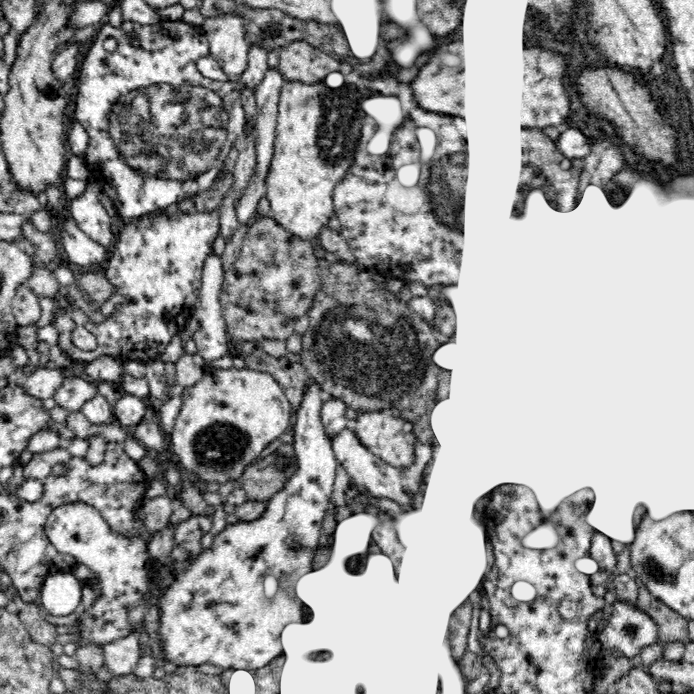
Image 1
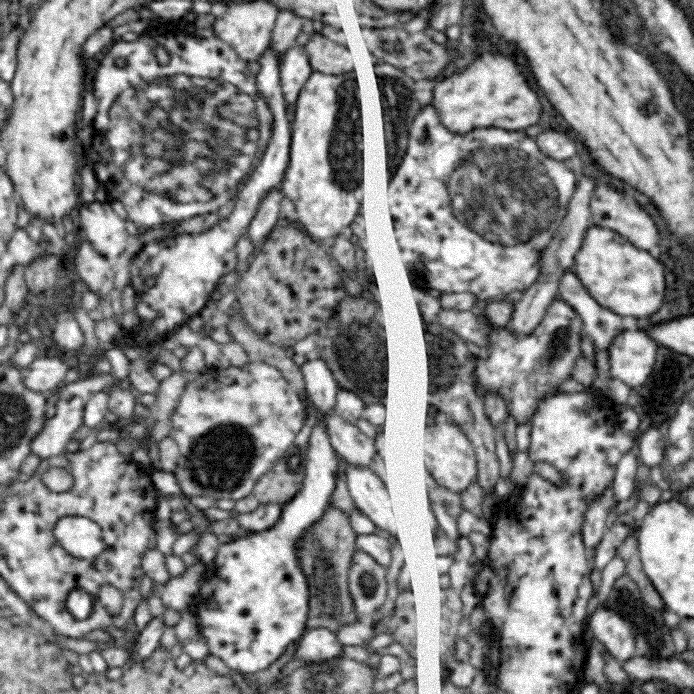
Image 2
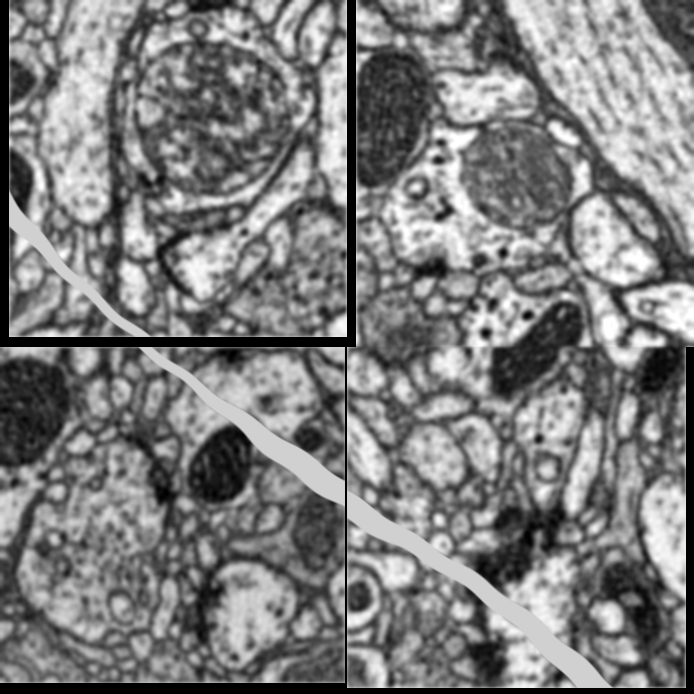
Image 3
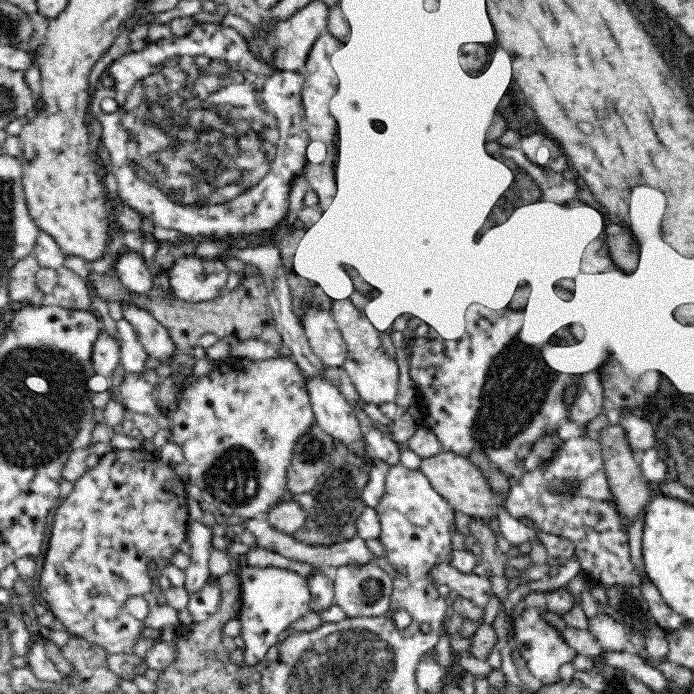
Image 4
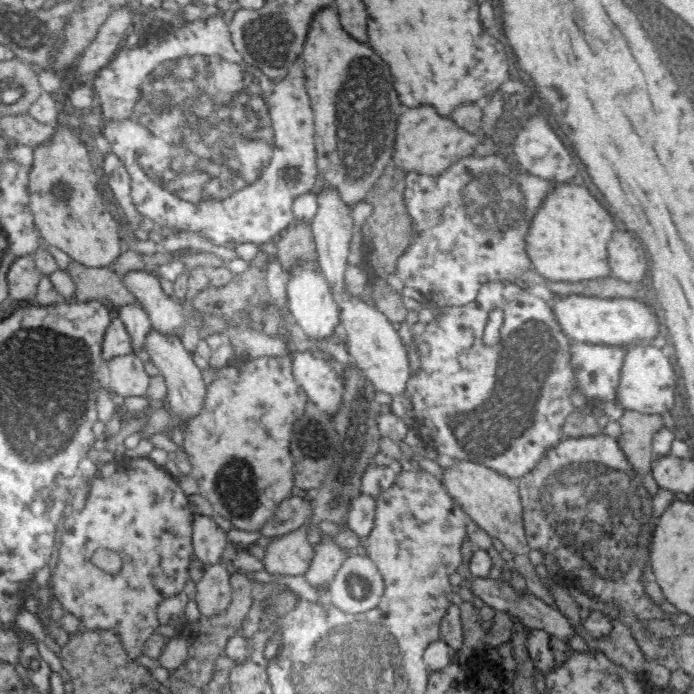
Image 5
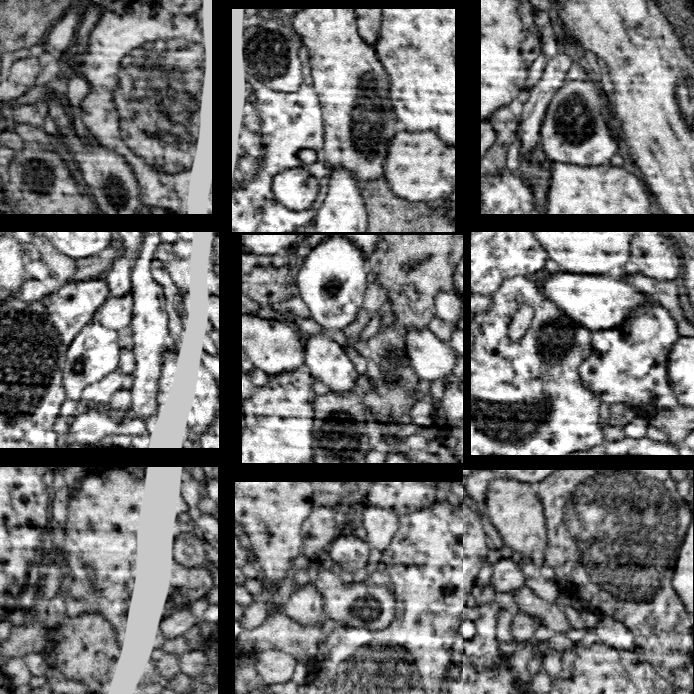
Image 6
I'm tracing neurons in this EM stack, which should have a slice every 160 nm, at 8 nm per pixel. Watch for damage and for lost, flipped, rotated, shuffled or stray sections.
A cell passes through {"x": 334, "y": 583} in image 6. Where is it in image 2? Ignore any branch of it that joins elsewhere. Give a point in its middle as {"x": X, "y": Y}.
{"x": 368, "y": 579}

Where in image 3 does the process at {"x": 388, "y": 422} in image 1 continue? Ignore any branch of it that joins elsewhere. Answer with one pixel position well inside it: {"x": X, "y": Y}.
{"x": 435, "y": 458}

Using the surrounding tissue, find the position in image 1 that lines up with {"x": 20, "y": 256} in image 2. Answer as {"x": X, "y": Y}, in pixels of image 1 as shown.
{"x": 23, "y": 254}

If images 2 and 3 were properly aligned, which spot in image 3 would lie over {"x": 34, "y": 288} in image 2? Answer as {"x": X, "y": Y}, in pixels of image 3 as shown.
{"x": 53, "y": 279}

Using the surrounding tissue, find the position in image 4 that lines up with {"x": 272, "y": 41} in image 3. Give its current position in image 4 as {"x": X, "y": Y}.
{"x": 258, "y": 58}

